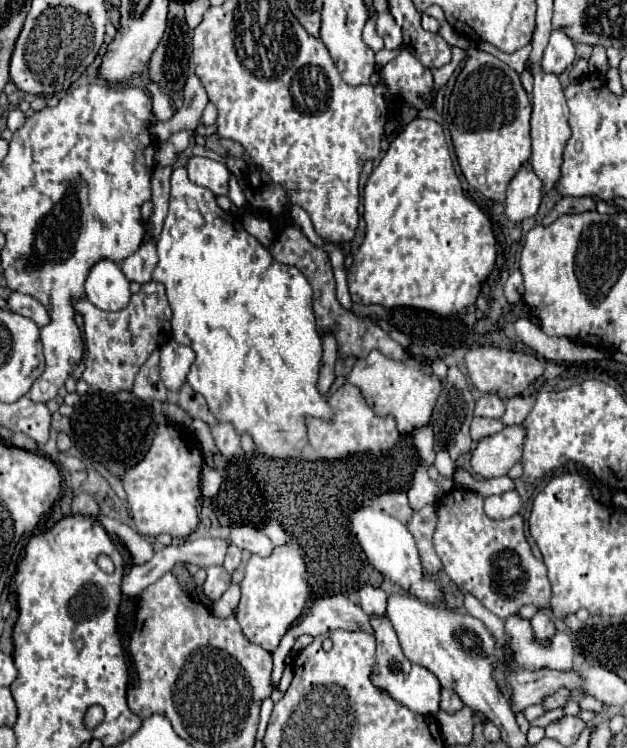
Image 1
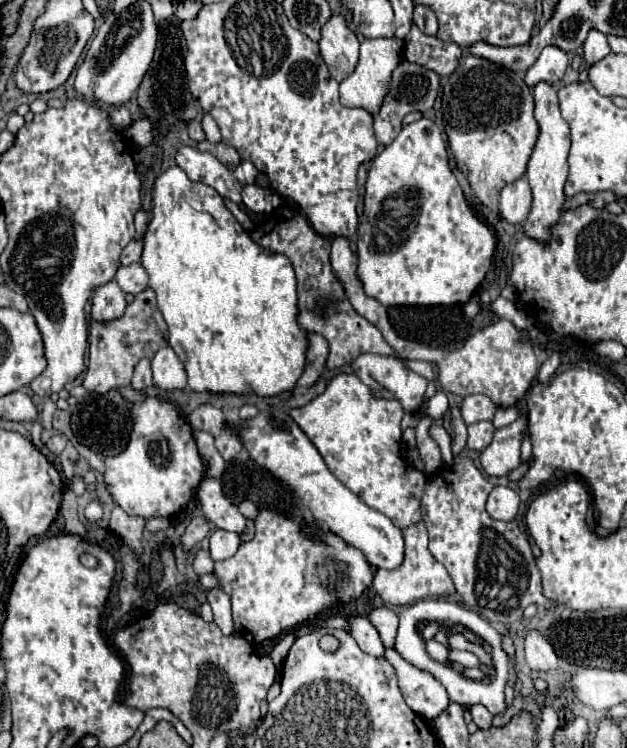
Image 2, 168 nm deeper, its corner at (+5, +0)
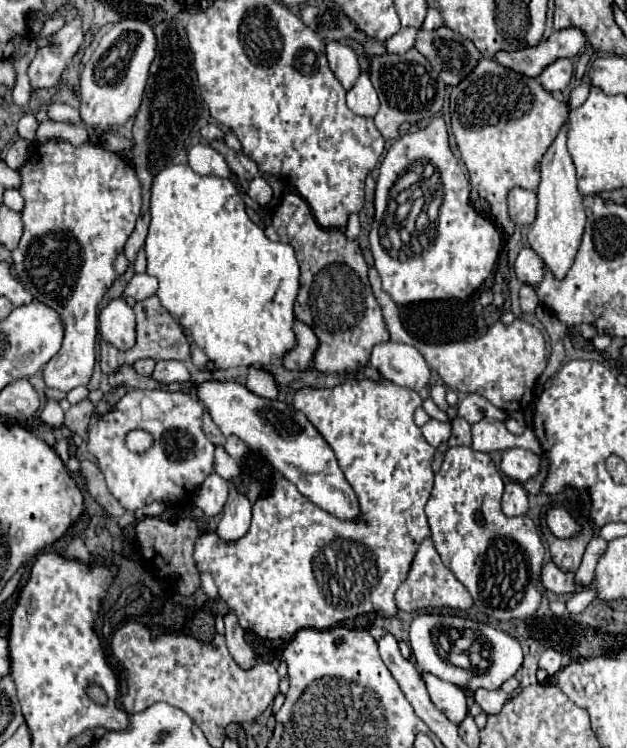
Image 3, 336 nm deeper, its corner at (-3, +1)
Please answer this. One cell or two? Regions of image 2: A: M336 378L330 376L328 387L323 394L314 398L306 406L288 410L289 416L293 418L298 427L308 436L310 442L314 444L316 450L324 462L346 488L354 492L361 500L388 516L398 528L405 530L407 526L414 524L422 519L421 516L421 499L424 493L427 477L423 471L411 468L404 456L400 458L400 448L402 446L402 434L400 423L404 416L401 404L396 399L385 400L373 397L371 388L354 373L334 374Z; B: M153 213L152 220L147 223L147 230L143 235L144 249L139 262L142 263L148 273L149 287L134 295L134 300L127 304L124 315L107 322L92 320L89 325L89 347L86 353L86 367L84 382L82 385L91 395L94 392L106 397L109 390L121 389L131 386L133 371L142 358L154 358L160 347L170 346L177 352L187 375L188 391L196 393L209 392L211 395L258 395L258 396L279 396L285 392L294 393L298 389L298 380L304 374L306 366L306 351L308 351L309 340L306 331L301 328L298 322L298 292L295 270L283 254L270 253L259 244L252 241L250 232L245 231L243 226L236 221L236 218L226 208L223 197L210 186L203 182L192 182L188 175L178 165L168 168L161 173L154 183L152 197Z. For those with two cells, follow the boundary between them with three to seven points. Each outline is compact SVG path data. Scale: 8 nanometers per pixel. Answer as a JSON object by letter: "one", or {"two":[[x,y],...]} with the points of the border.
{"A":"one","B":{"two":[[148,287],[155,291],[157,308],[168,330],[167,341],[169,344]]}}

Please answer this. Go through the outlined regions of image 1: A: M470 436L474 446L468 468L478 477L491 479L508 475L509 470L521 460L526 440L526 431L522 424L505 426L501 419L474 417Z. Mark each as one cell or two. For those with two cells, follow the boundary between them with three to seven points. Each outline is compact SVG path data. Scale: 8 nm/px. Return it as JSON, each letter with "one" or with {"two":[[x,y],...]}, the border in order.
{"A":{"two":[[505,426],[501,431],[487,435],[473,444]]}}

